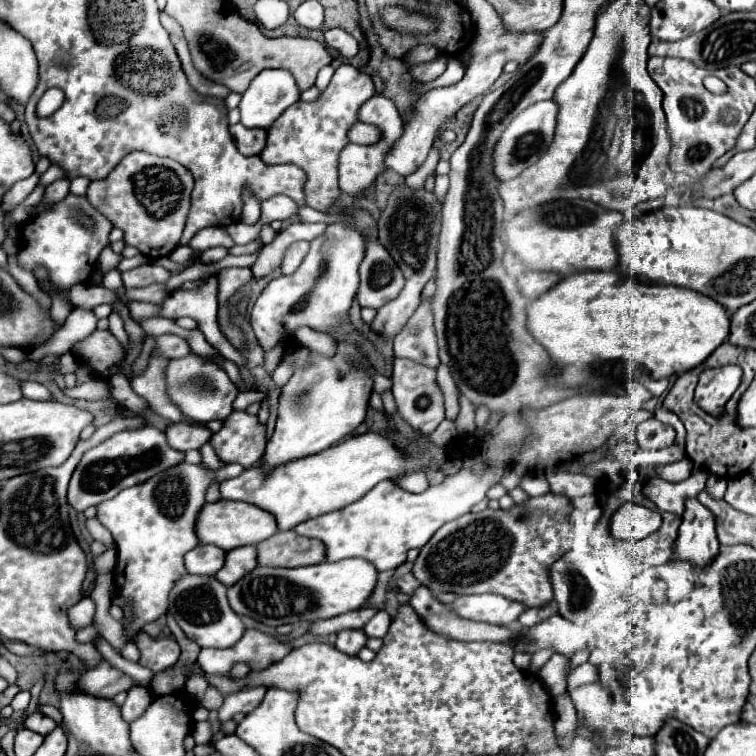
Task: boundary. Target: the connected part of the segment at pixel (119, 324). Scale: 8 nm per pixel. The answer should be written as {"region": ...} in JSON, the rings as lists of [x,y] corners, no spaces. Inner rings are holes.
{"region":[[[112,311],[108,317],[109,320],[109,331],[117,338],[122,345],[124,352],[129,352],[129,340],[128,335],[124,328],[124,322],[116,311]]]}

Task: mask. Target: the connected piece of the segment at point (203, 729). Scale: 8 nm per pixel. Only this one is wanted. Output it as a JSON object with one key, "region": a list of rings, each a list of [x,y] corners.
{"region":[[[195,722],[191,734],[193,734],[193,738],[195,738],[197,744],[207,744],[207,742],[209,742],[209,724],[207,724],[207,722],[205,722],[205,724]]]}

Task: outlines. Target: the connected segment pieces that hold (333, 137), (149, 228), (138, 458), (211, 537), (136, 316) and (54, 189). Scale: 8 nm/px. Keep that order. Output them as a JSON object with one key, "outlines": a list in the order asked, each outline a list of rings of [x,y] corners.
{"outlines":[[[[341,64],[335,70],[335,76],[327,90],[321,94],[317,102],[303,102],[299,100],[293,108],[287,108],[267,130],[267,146],[261,152],[261,160],[265,164],[295,164],[307,174],[305,182],[305,202],[307,206],[325,212],[335,198],[339,196],[337,186],[337,164],[339,152],[349,142],[347,130],[351,124],[357,122],[359,106],[375,94],[375,86],[371,76],[359,72],[349,64]]],[[[149,152],[127,154],[105,180],[95,180],[87,188],[89,202],[103,212],[113,226],[125,232],[125,242],[139,248],[149,260],[169,256],[177,246],[189,212],[193,176],[179,162]]],[[[145,426],[141,430],[131,430],[131,432],[129,430],[117,432],[105,442],[101,442],[99,446],[85,452],[83,460],[79,462],[69,482],[67,502],[77,512],[83,512],[89,506],[97,506],[99,502],[117,496],[121,490],[129,486],[143,484],[151,476],[157,476],[167,468],[181,464],[183,460],[185,460],[185,454],[169,448],[169,444],[165,442],[165,432],[153,426]]],[[[229,500],[205,504],[201,514],[197,516],[197,524],[195,524],[195,534],[197,534],[199,544],[213,544],[225,552],[239,548],[239,546],[247,546],[247,544],[259,544],[261,540],[267,540],[275,532],[277,532],[277,524],[269,512],[265,512],[253,504],[229,502]]],[[[129,302],[127,308],[131,312],[131,318],[137,322],[147,320],[147,318],[155,318],[155,316],[159,316],[159,310],[161,310],[157,304],[147,304],[147,302]]],[[[65,178],[55,180],[53,184],[49,184],[47,190],[45,190],[43,202],[37,206],[37,212],[41,212],[41,206],[43,206],[43,204],[55,204],[55,202],[63,200],[63,198],[69,194],[69,184],[71,184],[71,180],[65,180]]]]}

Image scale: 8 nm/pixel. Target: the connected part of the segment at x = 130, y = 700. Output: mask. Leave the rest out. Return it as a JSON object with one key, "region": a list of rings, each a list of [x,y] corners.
{"region":[[[133,686],[127,690],[127,700],[121,706],[121,714],[125,722],[131,722],[135,718],[139,718],[145,708],[153,702],[153,692],[147,686]]]}

